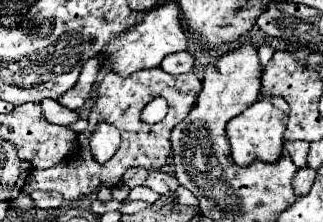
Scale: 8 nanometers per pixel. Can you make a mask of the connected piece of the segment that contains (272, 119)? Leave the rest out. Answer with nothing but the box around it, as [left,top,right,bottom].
[227,96,289,166]

